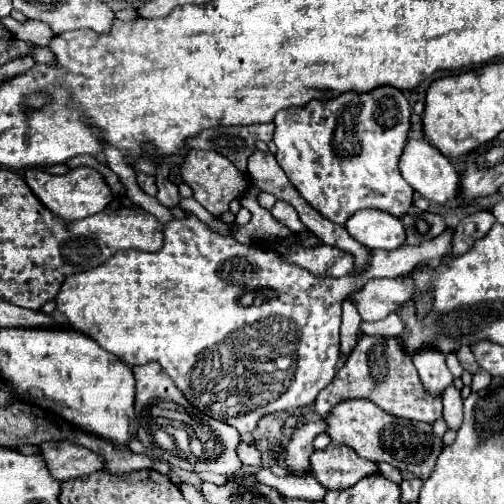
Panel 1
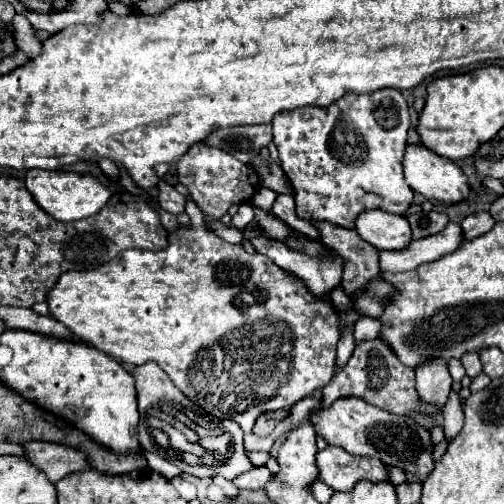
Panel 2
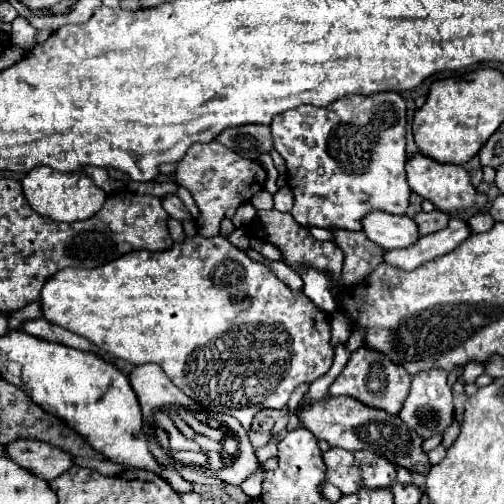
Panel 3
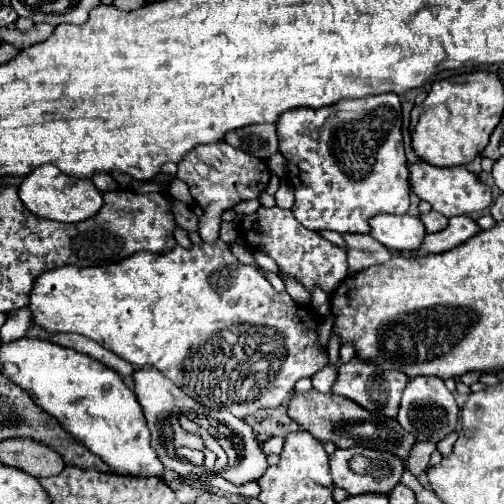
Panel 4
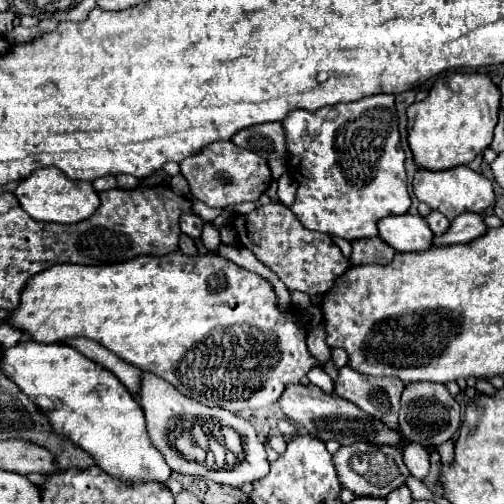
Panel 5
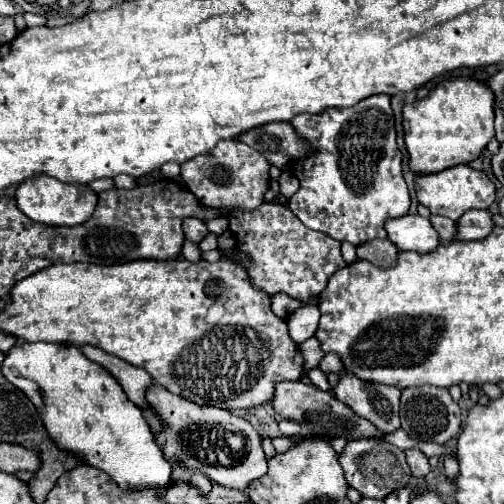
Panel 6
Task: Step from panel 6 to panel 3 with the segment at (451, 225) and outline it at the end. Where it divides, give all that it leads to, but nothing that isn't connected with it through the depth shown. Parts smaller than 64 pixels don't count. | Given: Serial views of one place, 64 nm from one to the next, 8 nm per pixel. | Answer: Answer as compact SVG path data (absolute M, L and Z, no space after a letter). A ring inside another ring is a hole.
M434 210L434 212L420 212L420 214L416 214L414 216L414 222L418 224L418 228L420 228L420 234L424 236L424 234L432 234L432 232L436 232L436 230L442 230L442 228L446 228L446 224L448 224L448 214L444 214L444 212L438 212L438 210Z

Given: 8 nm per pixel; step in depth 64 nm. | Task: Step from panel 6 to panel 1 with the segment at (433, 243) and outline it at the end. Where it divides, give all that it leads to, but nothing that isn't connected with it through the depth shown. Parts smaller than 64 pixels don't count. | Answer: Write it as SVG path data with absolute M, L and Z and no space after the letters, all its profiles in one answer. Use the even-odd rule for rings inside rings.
M360 210L356 212L346 230L366 248L394 250L406 242L406 228L400 218L390 216L382 210Z

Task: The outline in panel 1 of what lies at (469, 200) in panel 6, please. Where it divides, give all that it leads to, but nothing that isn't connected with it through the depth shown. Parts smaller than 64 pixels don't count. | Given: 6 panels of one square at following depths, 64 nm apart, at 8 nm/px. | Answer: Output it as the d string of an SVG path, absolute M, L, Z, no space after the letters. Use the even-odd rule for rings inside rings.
M408 140L400 158L400 172L402 178L430 202L444 204L448 200L454 200L460 194L460 174L450 164L450 160L444 158L442 152L438 152L426 140Z

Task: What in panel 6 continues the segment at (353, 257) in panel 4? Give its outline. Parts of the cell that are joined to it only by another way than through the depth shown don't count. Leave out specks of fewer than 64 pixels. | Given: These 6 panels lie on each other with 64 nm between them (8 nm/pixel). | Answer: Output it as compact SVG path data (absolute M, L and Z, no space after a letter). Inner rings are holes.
M370 240L358 246L358 258L368 260L380 268L392 268L398 258L398 248L390 240Z

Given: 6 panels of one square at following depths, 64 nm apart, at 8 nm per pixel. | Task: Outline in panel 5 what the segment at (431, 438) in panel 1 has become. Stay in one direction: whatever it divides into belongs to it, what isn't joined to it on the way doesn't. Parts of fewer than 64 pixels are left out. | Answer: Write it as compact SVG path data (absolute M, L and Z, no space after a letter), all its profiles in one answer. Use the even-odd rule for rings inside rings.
M288 384L284 388L278 404L288 420L302 426L308 434L312 434L324 442L338 440L342 446L348 446L354 442L368 442L368 444L376 444L376 446L382 446L382 444L400 446L402 444L398 430L384 428L384 424L372 420L372 416L364 416L364 412L360 412L352 402L340 400L340 396L336 396L336 394L326 394L314 384L308 384L308 386Z

